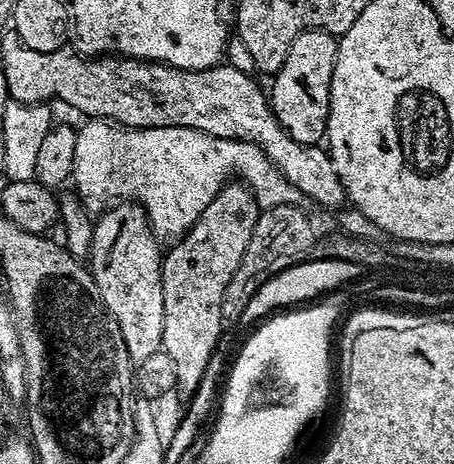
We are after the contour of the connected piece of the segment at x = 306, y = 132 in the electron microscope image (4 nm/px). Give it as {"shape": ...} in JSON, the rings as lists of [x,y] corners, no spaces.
{"shape":[[[302,31],[289,45],[289,53],[281,69],[273,76],[272,83],[275,84],[269,87],[271,112],[286,135],[301,145],[313,147],[324,142],[329,117],[331,78],[338,48],[336,36],[327,31]]]}

